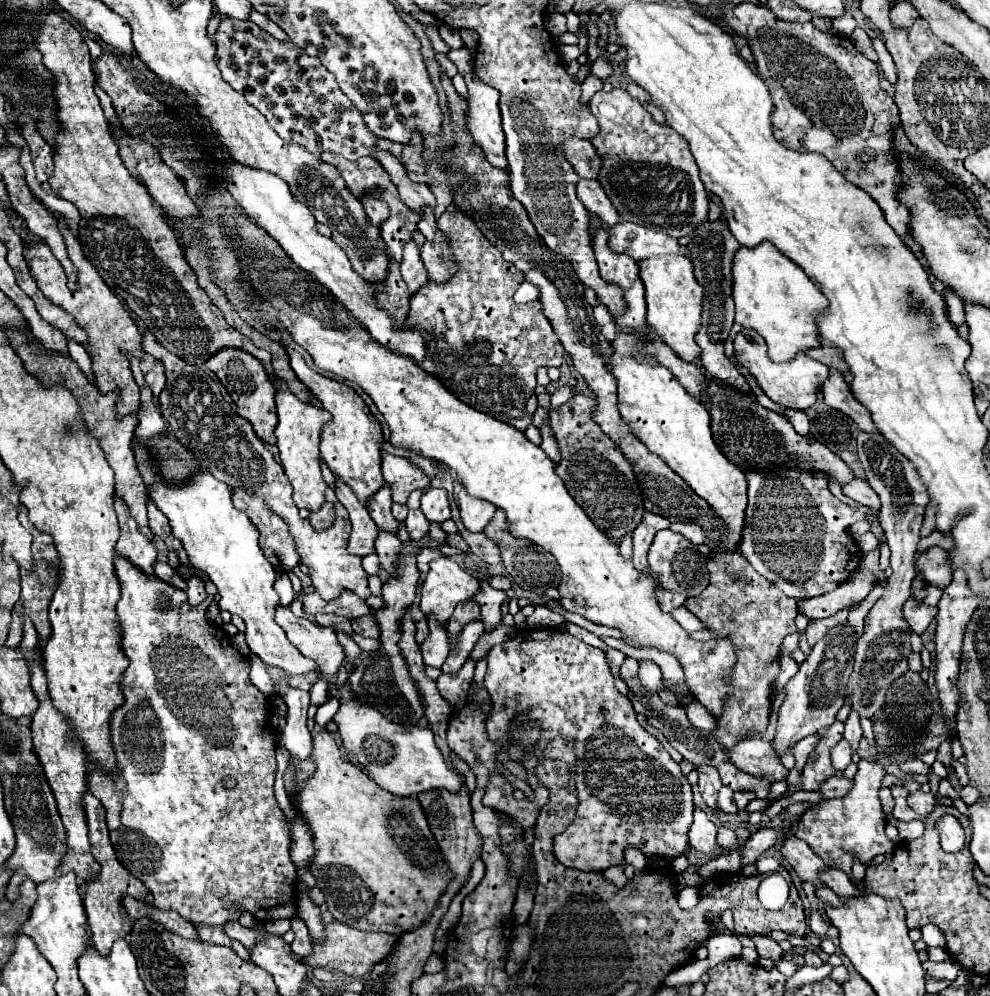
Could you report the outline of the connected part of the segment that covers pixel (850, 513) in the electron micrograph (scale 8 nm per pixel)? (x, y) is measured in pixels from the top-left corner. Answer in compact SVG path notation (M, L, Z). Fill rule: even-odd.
M774 466L766 470L748 470L748 508L746 508L746 524L740 542L740 552L752 564L752 568L762 574L768 582L778 586L786 596L794 600L806 600L814 596L822 596L832 592L842 582L850 578L850 574L860 564L860 548L856 546L850 526L858 520L864 520L866 514L848 506L846 502L832 496L828 490L828 480L822 470L816 468L800 468L800 466Z

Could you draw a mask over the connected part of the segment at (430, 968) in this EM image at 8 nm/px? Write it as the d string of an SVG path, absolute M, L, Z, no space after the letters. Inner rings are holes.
M432 954L432 956L428 958L428 962L424 964L424 972L426 972L426 974L440 972L442 968L444 968L444 956L440 956L440 954Z

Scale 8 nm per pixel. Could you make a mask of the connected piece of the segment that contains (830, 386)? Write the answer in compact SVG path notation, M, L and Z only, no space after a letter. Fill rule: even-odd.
M834 368L830 370L830 378L822 384L822 394L824 394L824 402L830 408L840 410L846 416L850 416L862 432L880 432L876 428L876 424L872 422L870 412L866 408L862 408L862 404L858 400L854 400L852 392L848 390L848 386L838 370L834 370Z

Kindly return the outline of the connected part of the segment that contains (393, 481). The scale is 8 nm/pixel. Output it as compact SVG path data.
M392 454L382 456L382 472L392 490L392 500L398 504L406 504L410 492L426 490L430 486L430 478L424 470L414 466L410 460L402 460Z

